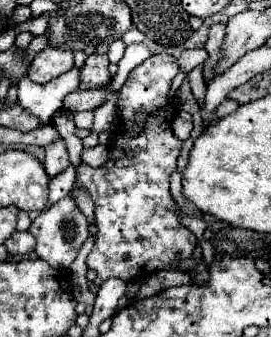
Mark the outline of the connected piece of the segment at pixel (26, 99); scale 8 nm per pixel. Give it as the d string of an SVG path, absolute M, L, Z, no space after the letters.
M79 67L55 77L45 85L37 85L29 79L28 73L19 79L19 103L29 113L39 115L43 123L51 123L51 117L57 109L63 107L65 95L79 87Z

